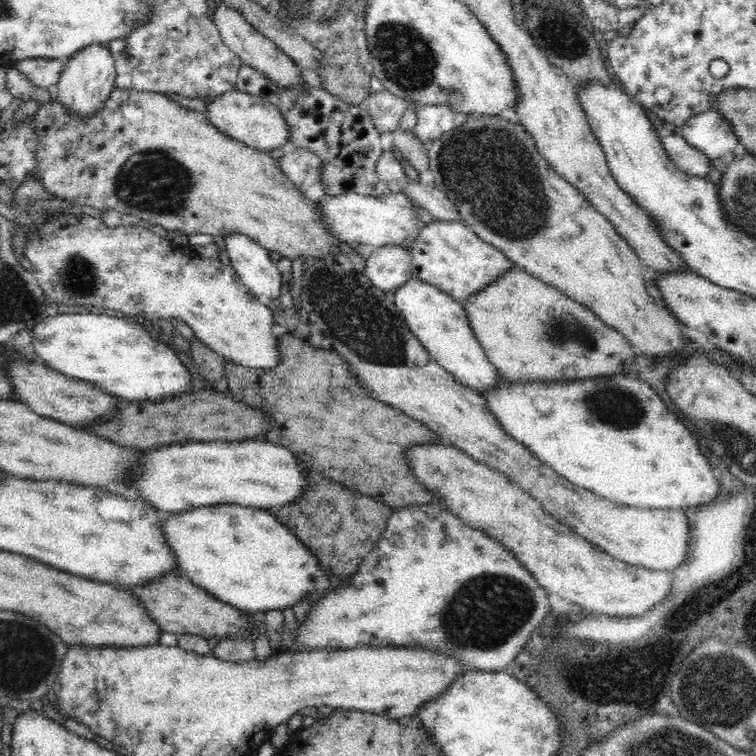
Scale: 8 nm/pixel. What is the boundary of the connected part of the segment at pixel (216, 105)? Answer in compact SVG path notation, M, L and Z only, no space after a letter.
M234 89L213 97L206 104L207 109L204 113L209 123L237 142L268 153L274 148L282 148L282 145L289 140L290 134L286 119L277 106L264 98Z

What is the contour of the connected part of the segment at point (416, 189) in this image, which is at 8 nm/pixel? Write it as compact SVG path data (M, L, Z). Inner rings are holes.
M409 181L405 188L406 196L417 206L428 210L436 221L460 220L459 209L452 199L445 195L435 184L424 184L420 181Z

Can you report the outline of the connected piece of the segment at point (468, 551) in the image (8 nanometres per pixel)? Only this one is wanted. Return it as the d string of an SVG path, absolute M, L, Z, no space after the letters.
M442 502L410 505L398 508L390 514L388 524L382 532L382 536L376 548L372 548L364 560L360 562L357 570L349 578L348 584L338 586L336 590L324 594L320 600L312 602L306 609L306 618L297 620L296 638L298 649L289 652L307 651L308 649L351 649L360 645L392 645L392 647L422 647L434 651L444 651L454 655L458 661L462 661L466 667L474 668L476 671L502 671L506 668L520 652L522 646L530 640L530 634L542 624L542 618L550 612L549 592L536 582L534 575L520 563L512 551L506 549L502 542L495 540L493 536L480 530L474 529L456 515L450 513Z

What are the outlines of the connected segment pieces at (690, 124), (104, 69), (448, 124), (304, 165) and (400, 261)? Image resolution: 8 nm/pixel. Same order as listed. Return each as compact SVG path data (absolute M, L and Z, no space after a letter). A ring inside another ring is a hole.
M716 109L698 113L681 126L686 142L704 152L710 160L722 158L739 143L730 121Z
M95 42L74 55L65 62L65 68L61 72L54 91L68 112L88 118L106 104L106 100L110 98L110 94L114 90L117 77L115 59L108 46Z
M447 104L422 106L417 109L417 123L413 133L426 145L430 140L436 140L442 134L463 126L469 117L468 114L456 112Z
M297 148L281 156L278 165L286 177L303 192L312 184L321 182L321 160L311 150Z
M388 244L388 246L376 247L376 250L370 254L365 268L366 277L374 284L374 287L382 293L395 293L408 280L413 278L411 272L411 256L406 253L407 249L404 246L396 246Z

